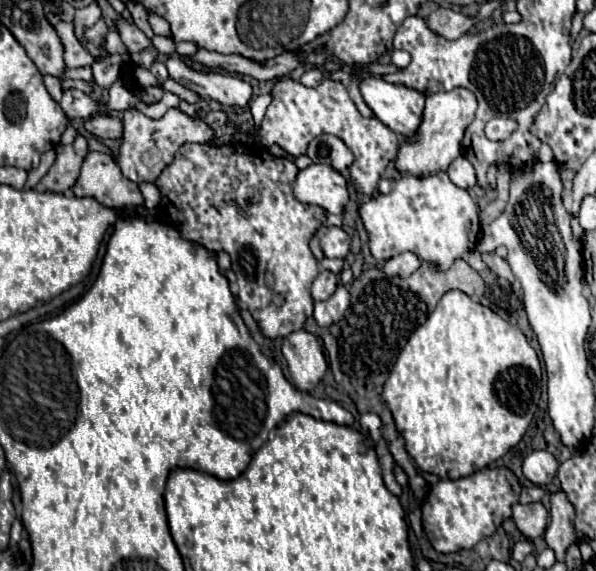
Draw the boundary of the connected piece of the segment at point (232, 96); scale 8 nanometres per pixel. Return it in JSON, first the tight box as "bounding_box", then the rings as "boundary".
{"bounding_box":[165,56,253,108],"boundary":[[[177,56],[167,58],[165,66],[171,80],[179,82],[183,88],[199,94],[201,98],[211,98],[219,102],[221,106],[247,108],[253,98],[251,84],[243,82],[241,78],[213,72],[195,72]]]}

